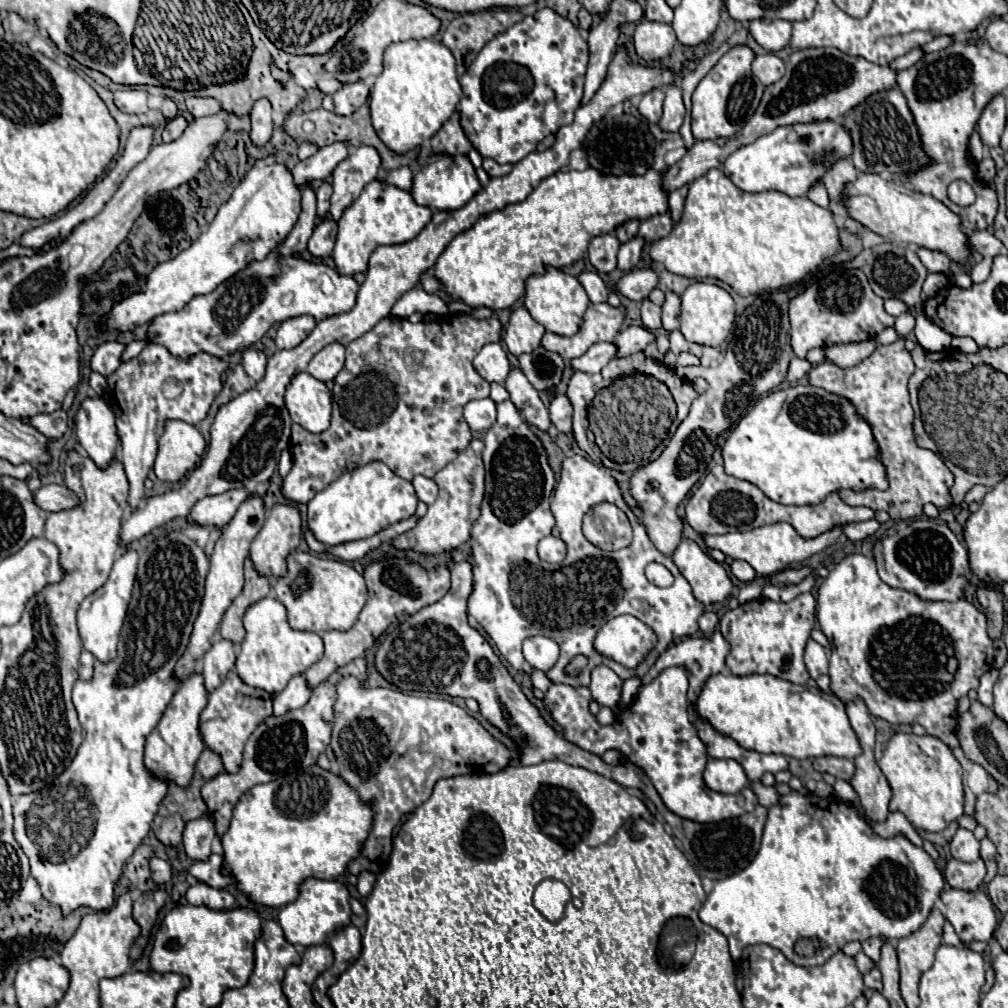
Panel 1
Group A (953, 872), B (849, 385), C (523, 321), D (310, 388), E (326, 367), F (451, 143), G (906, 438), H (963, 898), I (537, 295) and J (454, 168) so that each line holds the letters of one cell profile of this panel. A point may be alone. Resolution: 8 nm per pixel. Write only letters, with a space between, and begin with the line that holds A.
A
B G
C
D
E
F
H
I
J

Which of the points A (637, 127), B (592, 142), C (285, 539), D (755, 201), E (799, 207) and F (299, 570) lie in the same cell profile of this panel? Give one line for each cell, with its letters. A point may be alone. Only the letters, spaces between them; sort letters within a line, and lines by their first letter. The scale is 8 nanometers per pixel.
A B
C
D E
F

